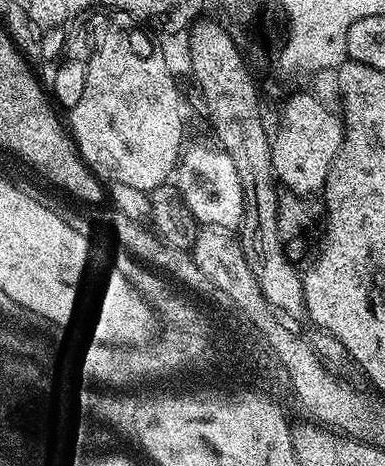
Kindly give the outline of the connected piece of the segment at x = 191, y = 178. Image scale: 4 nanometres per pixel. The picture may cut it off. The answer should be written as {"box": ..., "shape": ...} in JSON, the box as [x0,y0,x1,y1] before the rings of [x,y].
{"box":[175,144,247,230],"shape":[[[197,144],[194,148],[186,147],[182,151],[180,161],[175,169],[175,183],[181,191],[185,205],[191,210],[198,225],[237,230],[241,224],[241,219],[247,216],[247,197],[239,182],[239,174],[235,174],[235,162],[231,162],[231,158],[221,147],[210,144]]]}

